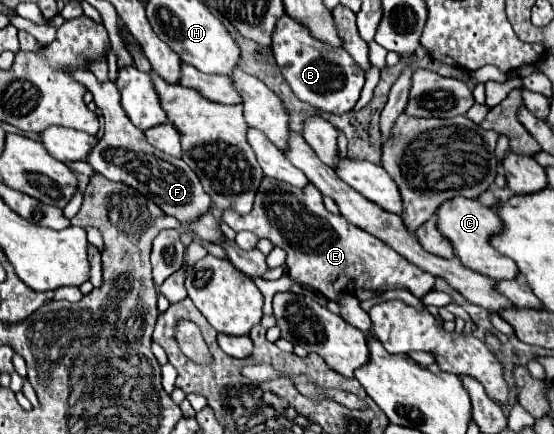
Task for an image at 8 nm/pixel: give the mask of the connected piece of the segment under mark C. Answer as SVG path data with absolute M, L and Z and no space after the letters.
M456 197L456 199L450 199L448 203L442 203L440 211L436 211L436 213L438 213L438 227L440 227L442 235L446 235L450 239L456 255L460 257L460 261L466 267L494 279L496 283L502 279L516 279L518 277L516 263L510 257L504 257L502 253L498 253L490 245L490 239L504 229L504 223L494 209L482 205L476 199Z

